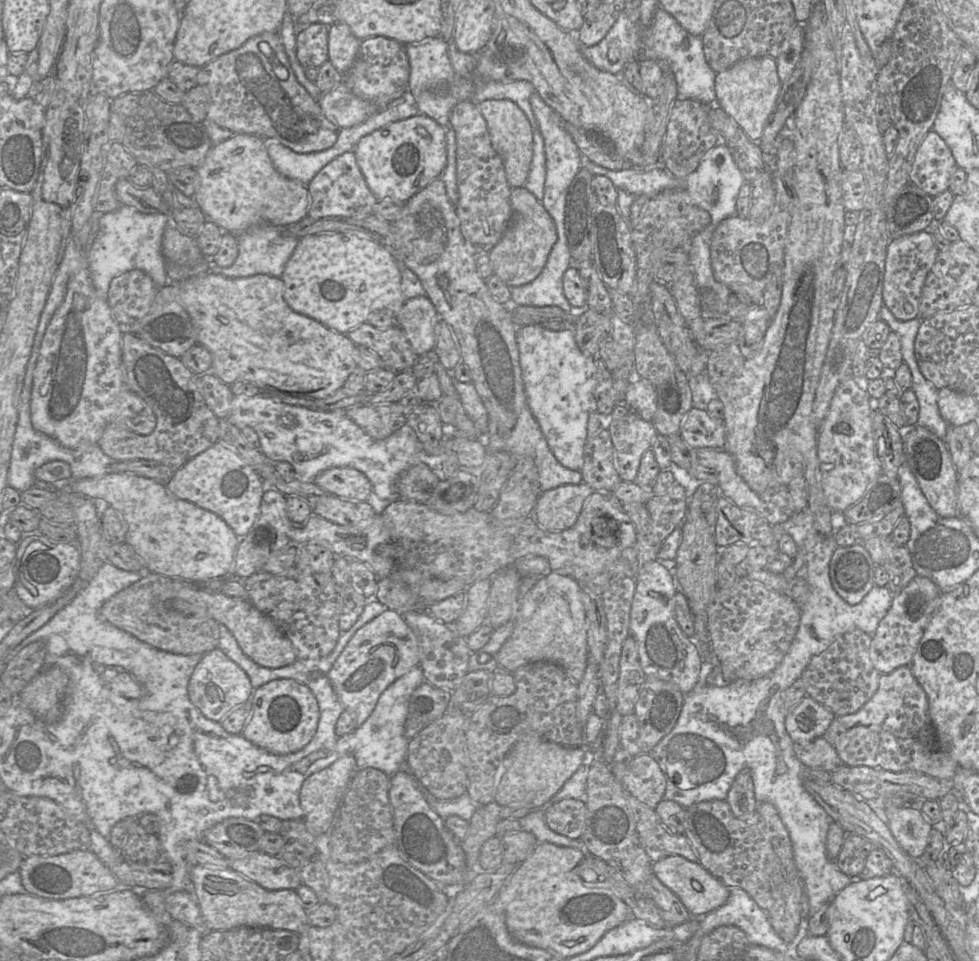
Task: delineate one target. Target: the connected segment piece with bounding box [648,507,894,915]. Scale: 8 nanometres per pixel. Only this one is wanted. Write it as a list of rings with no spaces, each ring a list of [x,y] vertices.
[[[809,507],[794,513],[791,518],[780,524],[783,533],[789,534],[798,550],[803,553],[805,562],[803,577],[809,586],[808,600],[801,608],[799,627],[788,652],[780,664],[764,677],[753,680],[739,679],[723,685],[698,682],[692,691],[684,695],[682,710],[672,731],[648,753],[658,763],[666,777],[663,800],[674,801],[685,809],[703,801],[726,800],[736,775],[743,768],[750,769],[756,801],[773,804],[788,830],[795,863],[808,897],[809,915],[819,910],[825,903],[829,903],[840,890],[852,882],[852,878],[843,873],[836,862],[828,857],[826,837],[832,820],[804,787],[806,768],[797,758],[794,743],[785,729],[787,711],[783,707],[782,692],[801,677],[813,656],[826,650],[842,634],[859,629],[872,636],[891,607],[894,597],[887,586],[873,586],[860,603],[849,605],[834,590],[829,568],[833,552],[838,547],[835,532],[846,524],[844,512],[832,511],[831,525],[834,535],[824,537],[817,532],[815,518]]]

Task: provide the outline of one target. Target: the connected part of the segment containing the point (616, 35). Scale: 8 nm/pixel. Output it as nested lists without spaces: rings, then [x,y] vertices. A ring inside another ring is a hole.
[[[658,7],[651,26],[643,35],[639,23],[633,23],[624,10],[610,28],[605,37],[595,45],[580,46],[583,57],[594,67],[615,75],[621,75],[624,67],[636,59],[656,60],[674,74],[678,97],[677,99],[693,99],[705,105],[716,104],[715,78],[716,72],[705,60],[702,37],[689,34],[677,20],[661,7]],[[688,40],[689,46],[682,48],[682,42]],[[618,41],[620,57],[616,62],[608,59],[609,44]]]

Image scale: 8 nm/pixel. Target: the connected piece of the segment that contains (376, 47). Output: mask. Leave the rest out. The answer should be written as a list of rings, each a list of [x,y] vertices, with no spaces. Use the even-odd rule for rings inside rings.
[[[375,36],[361,40],[356,59],[343,76],[343,82],[354,95],[382,109],[404,95],[408,89],[409,76],[410,66],[405,45],[394,39]]]

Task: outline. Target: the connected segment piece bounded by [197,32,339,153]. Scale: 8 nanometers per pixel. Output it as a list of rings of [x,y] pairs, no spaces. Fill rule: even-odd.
[[[264,32],[260,35],[254,36],[246,41],[238,49],[225,53],[209,62],[205,66],[201,67],[197,75],[197,85],[207,87],[210,92],[210,102],[207,112],[207,118],[215,122],[218,126],[230,130],[234,134],[248,134],[261,137],[264,140],[277,140],[283,146],[291,149],[296,153],[323,151],[333,146],[337,140],[339,128],[325,117],[325,115],[321,111],[321,108],[319,107],[318,102],[314,100],[308,94],[308,92],[298,83],[295,74],[290,67],[279,32]],[[273,61],[277,61],[279,65],[285,68],[288,73],[287,79],[281,80],[277,77],[273,70]]]

